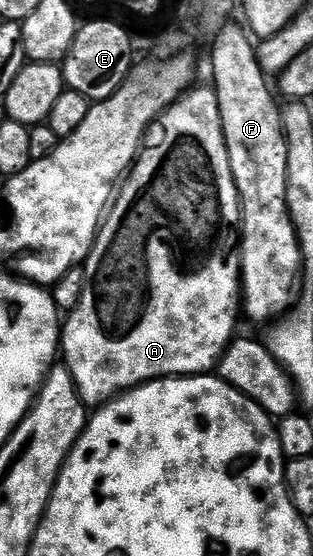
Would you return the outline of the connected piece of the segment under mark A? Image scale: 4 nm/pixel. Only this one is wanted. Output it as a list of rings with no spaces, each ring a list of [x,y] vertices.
[[[191,87],[150,125],[148,143],[139,151],[112,207],[107,211],[99,227],[98,237],[94,239],[92,250],[84,261],[80,302],[75,306],[74,311],[65,317],[61,325],[60,356],[61,359],[66,359],[63,360],[64,367],[69,370],[74,380],[74,387],[78,389],[78,397],[83,404],[105,405],[119,394],[125,394],[130,389],[137,388],[139,384],[148,384],[152,380],[206,374],[221,361],[223,352],[229,348],[231,339],[235,335],[234,299],[239,299],[242,282],[241,223],[242,210],[238,202],[236,182],[232,178],[232,166],[228,162],[226,139],[222,133],[222,119],[218,109],[218,96],[214,93],[213,87]]]

